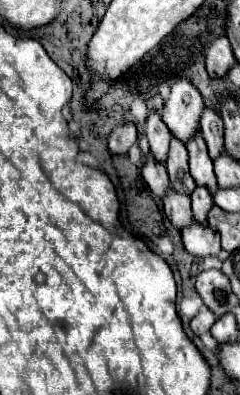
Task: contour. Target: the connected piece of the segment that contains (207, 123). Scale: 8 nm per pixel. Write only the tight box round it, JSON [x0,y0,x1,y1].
[202,108,224,160]

